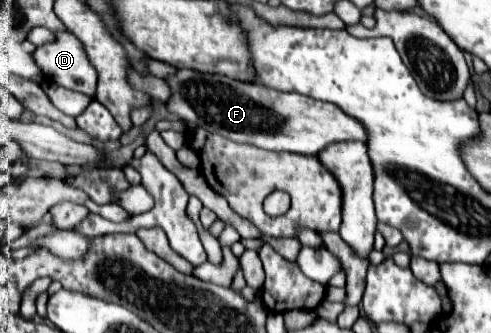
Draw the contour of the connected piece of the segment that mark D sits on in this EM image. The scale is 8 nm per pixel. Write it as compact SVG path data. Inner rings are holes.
M59 30L53 42L33 52L33 58L41 72L55 84L87 96L95 94L97 70L89 64L83 44L69 30Z

